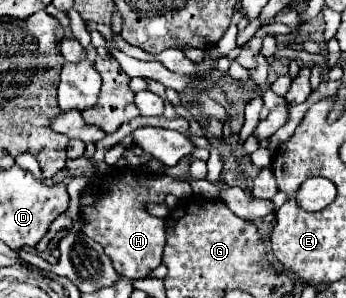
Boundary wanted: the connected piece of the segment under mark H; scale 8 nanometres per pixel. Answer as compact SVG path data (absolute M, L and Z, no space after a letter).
M125 169L113 177L105 177L105 181L107 185L101 189L99 195L95 195L93 203L79 205L79 233L95 239L103 247L119 275L131 279L145 279L155 267L161 265L161 255L165 247L165 219L151 215L147 211L147 205L165 203L165 197L169 193L191 195L191 185L165 173L143 175L131 169Z

